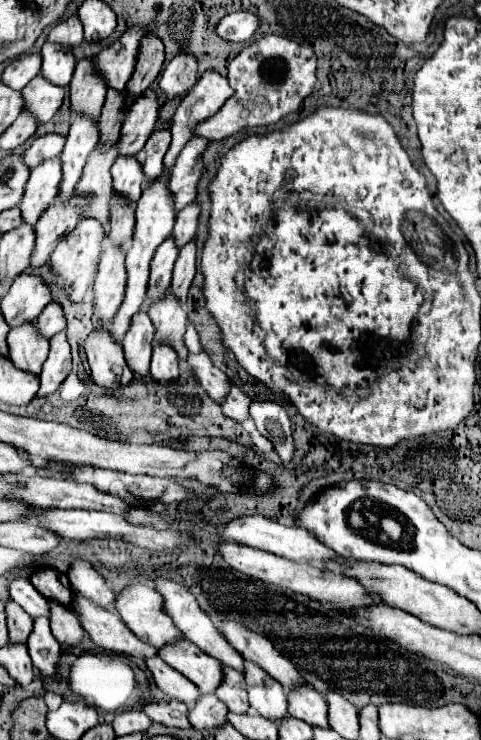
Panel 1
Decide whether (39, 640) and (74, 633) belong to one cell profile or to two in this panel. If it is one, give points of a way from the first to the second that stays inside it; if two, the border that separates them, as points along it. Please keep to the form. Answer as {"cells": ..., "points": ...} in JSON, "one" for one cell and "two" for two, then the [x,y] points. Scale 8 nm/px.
{"cells":"two","points":[[49,619],[51,632],[53,633],[53,636],[55,636],[55,638],[62,645]]}

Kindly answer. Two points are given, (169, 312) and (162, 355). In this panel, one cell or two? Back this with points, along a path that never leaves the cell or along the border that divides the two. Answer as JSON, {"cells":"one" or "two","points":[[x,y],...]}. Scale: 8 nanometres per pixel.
{"cells":"two","points":[[154,341],[165,343],[168,345],[173,345],[175,347],[175,350],[177,350],[179,355],[181,374]]}

